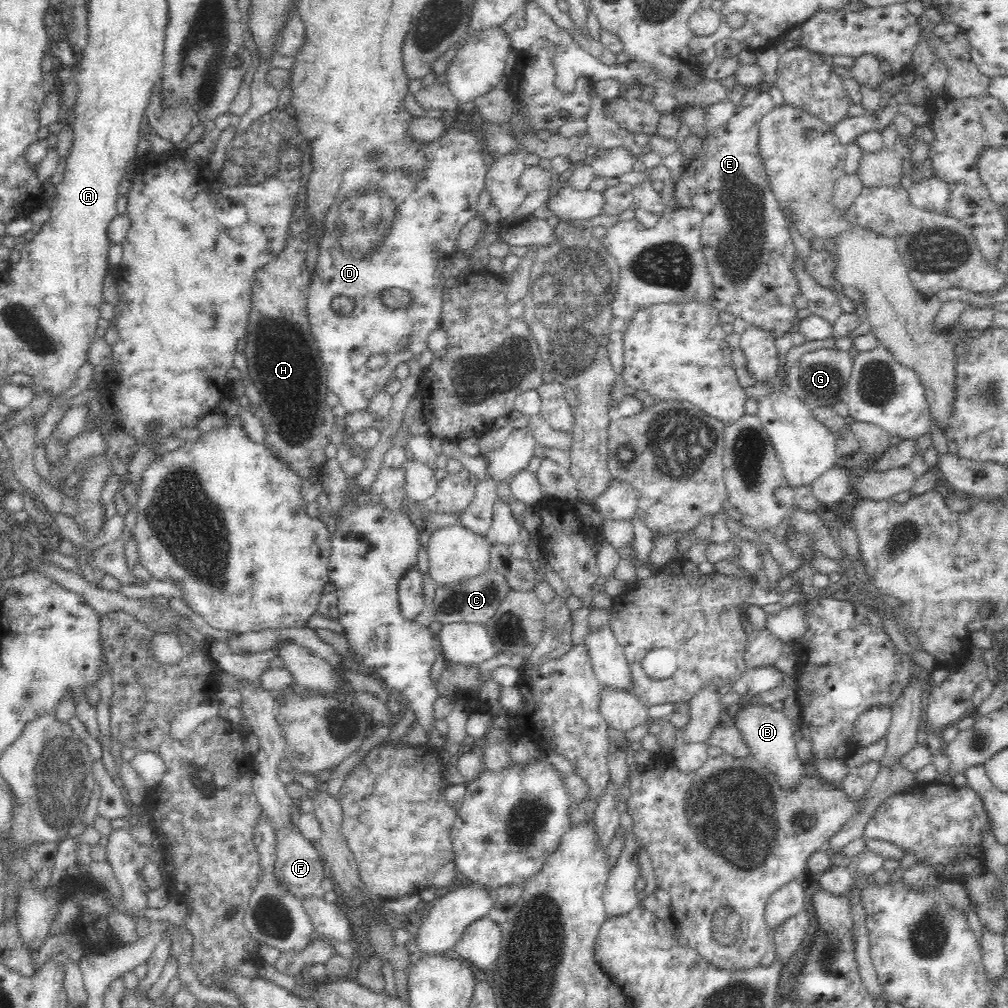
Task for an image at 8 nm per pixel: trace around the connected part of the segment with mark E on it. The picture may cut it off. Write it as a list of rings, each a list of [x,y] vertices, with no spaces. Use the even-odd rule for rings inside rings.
[[[764,86],[742,89],[744,98],[735,106],[732,118],[712,129],[704,138],[696,158],[685,166],[684,172],[675,180],[672,202],[678,208],[696,207],[704,219],[700,246],[705,265],[712,282],[712,298],[708,303],[719,313],[726,312],[742,319],[748,325],[762,328],[775,338],[795,330],[798,308],[793,304],[800,293],[796,277],[791,269],[795,255],[786,216],[780,201],[770,185],[767,168],[760,155],[760,120],[774,107],[774,102]]]

